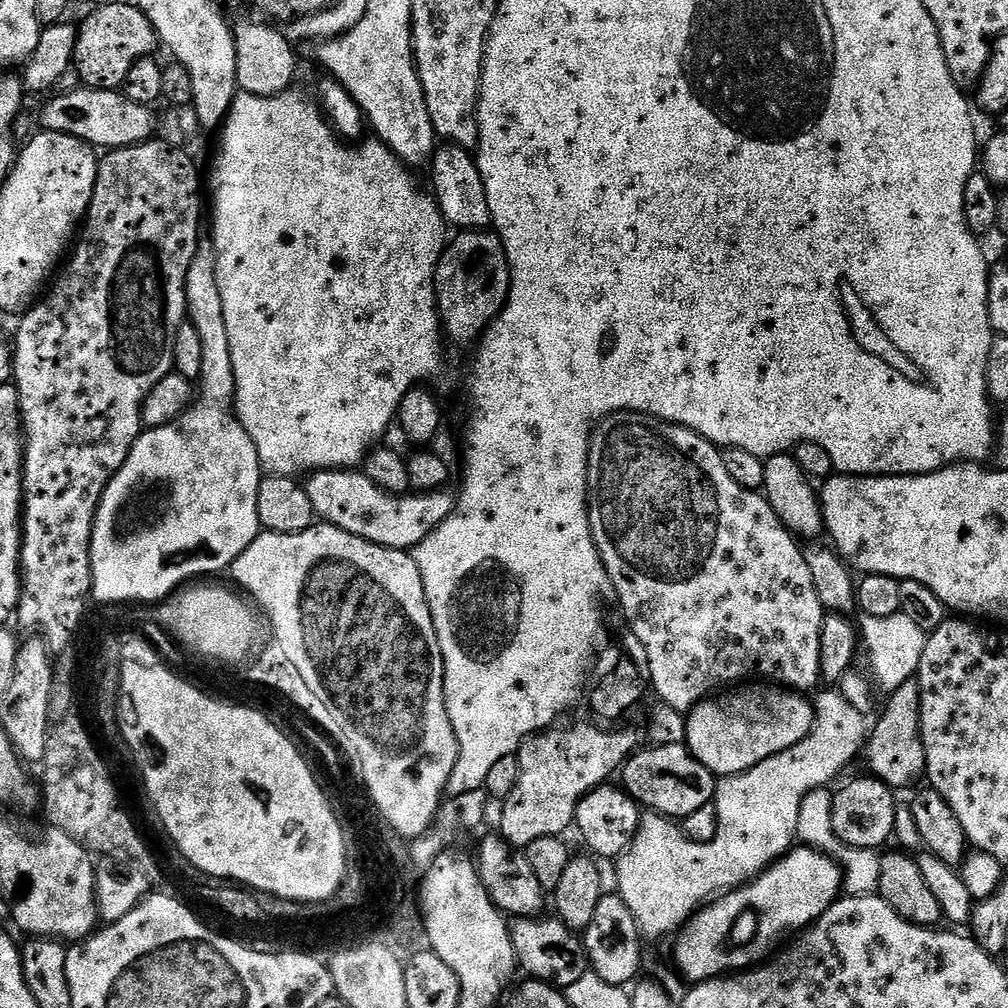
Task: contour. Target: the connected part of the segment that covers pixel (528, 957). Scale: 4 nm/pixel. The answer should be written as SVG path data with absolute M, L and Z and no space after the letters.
M513 916L508 920L510 942L514 942L514 954L521 973L525 977L540 980L554 988L567 990L590 971L584 941L559 918L544 920L535 916Z

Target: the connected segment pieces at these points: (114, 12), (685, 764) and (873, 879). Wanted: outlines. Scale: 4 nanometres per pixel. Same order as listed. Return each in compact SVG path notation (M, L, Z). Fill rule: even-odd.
M135 3L100 4L84 21L78 24L72 63L80 75L79 83L90 88L119 89L126 74L139 60L151 57L158 48L154 26Z
M683 743L641 747L624 762L622 787L641 809L680 822L696 810L713 803L717 777Z
M825 786L818 790L810 790L806 798L802 798L799 808L795 809L798 814L796 823L796 840L803 847L816 848L819 852L825 852L840 865L842 873L842 888L850 896L871 896L878 889L878 870L880 869L881 853L874 848L855 848L846 846L838 834L834 834L834 822L830 815L832 805L831 787Z

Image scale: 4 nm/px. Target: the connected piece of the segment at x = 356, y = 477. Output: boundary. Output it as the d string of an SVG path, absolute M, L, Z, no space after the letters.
M325 468L322 472L311 473L306 487L316 515L323 523L333 524L383 548L419 549L443 525L454 507L454 496L448 490L415 494L388 492L360 470Z

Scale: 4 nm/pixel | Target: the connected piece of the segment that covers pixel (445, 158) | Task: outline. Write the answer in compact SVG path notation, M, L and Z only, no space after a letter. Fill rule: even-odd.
M441 143L432 153L430 173L432 172L431 195L440 212L444 215L445 225L456 230L484 230L491 225L490 198L486 198L486 182L482 182L480 165L471 151L457 144Z

